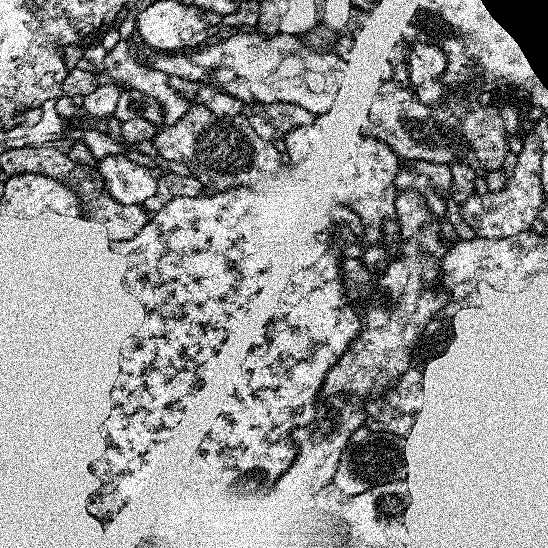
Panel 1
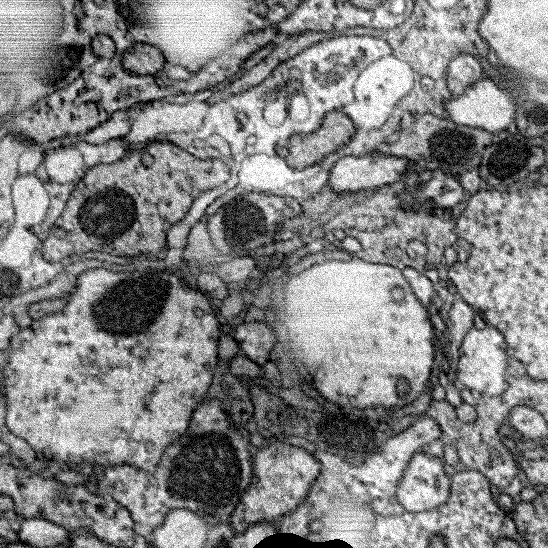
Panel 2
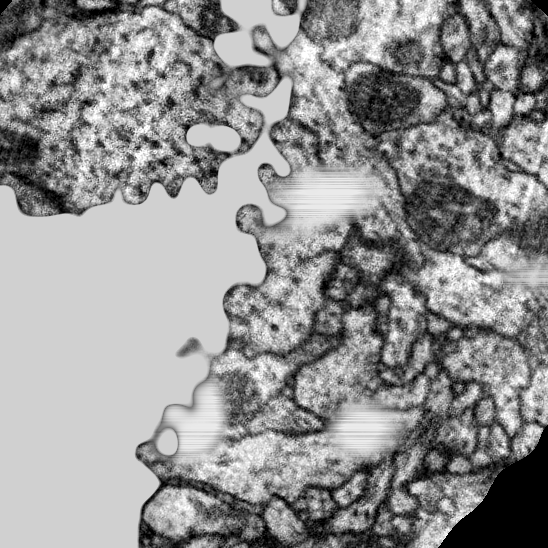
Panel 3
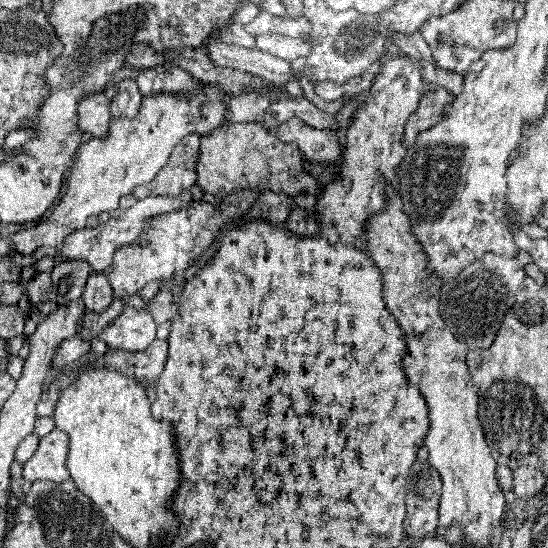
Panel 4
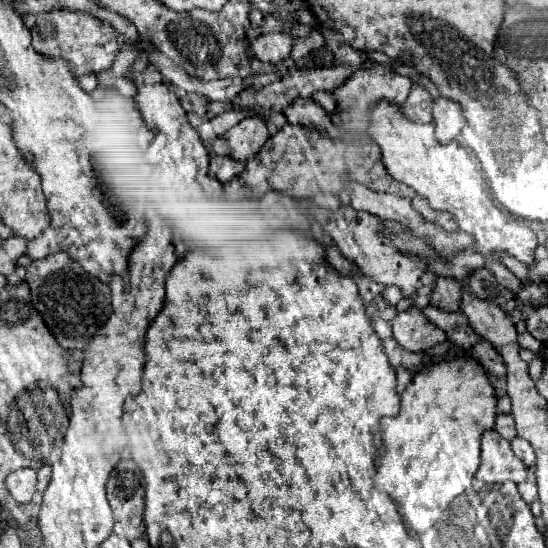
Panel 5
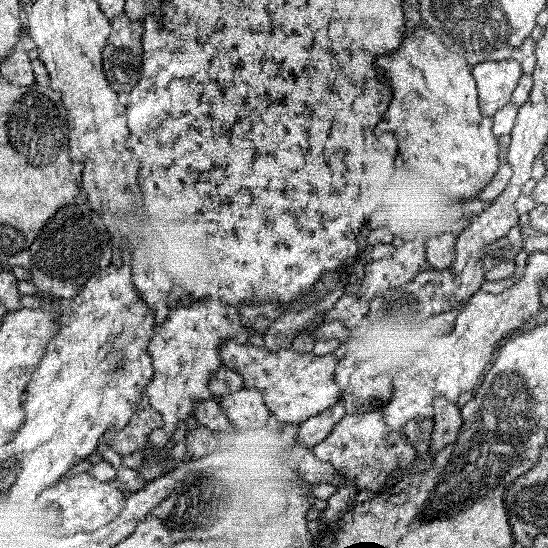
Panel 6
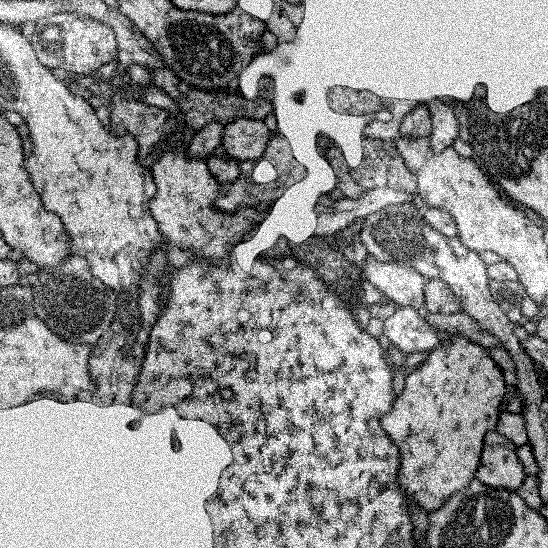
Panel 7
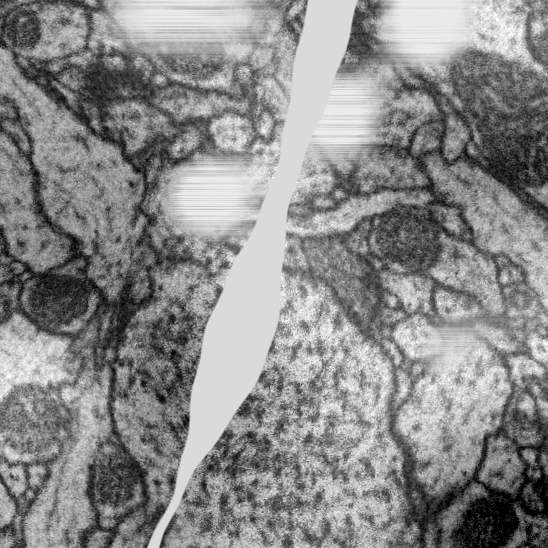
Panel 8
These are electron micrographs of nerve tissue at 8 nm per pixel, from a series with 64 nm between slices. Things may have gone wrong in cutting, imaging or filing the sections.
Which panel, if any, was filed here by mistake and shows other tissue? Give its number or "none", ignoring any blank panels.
2

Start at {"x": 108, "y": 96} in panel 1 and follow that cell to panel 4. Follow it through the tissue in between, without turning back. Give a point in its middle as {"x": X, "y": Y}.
{"x": 36, "y": 289}

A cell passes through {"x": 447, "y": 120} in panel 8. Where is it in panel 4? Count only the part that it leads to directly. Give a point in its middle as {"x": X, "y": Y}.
{"x": 93, "y": 112}

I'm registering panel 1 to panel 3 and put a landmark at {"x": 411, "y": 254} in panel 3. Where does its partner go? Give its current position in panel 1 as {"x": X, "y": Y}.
{"x": 421, "y": 310}

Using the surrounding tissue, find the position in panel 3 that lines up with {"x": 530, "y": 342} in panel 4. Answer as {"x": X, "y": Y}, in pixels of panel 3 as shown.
{"x": 388, "y": 34}

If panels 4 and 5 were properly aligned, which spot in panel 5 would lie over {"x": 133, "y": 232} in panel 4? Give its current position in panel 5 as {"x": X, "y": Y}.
{"x": 414, "y": 232}

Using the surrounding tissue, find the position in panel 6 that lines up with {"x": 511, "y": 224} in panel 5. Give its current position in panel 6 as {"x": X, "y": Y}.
{"x": 511, "y": 321}

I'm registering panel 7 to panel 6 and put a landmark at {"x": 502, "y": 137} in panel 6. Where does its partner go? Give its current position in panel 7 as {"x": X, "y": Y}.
{"x": 505, "y": 408}

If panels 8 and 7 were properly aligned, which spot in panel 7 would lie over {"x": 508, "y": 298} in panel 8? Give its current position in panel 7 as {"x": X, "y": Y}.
{"x": 497, "y": 294}

